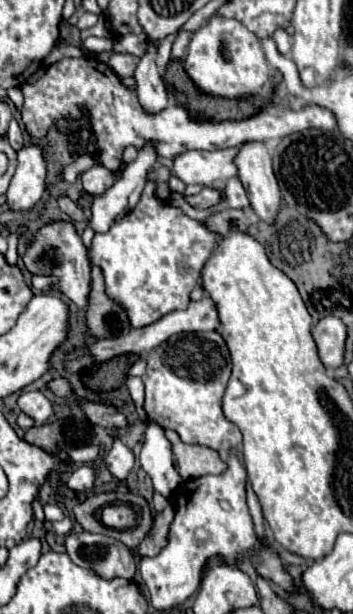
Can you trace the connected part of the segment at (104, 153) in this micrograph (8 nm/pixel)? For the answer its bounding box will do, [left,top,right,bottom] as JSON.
[22,58,336,172]

